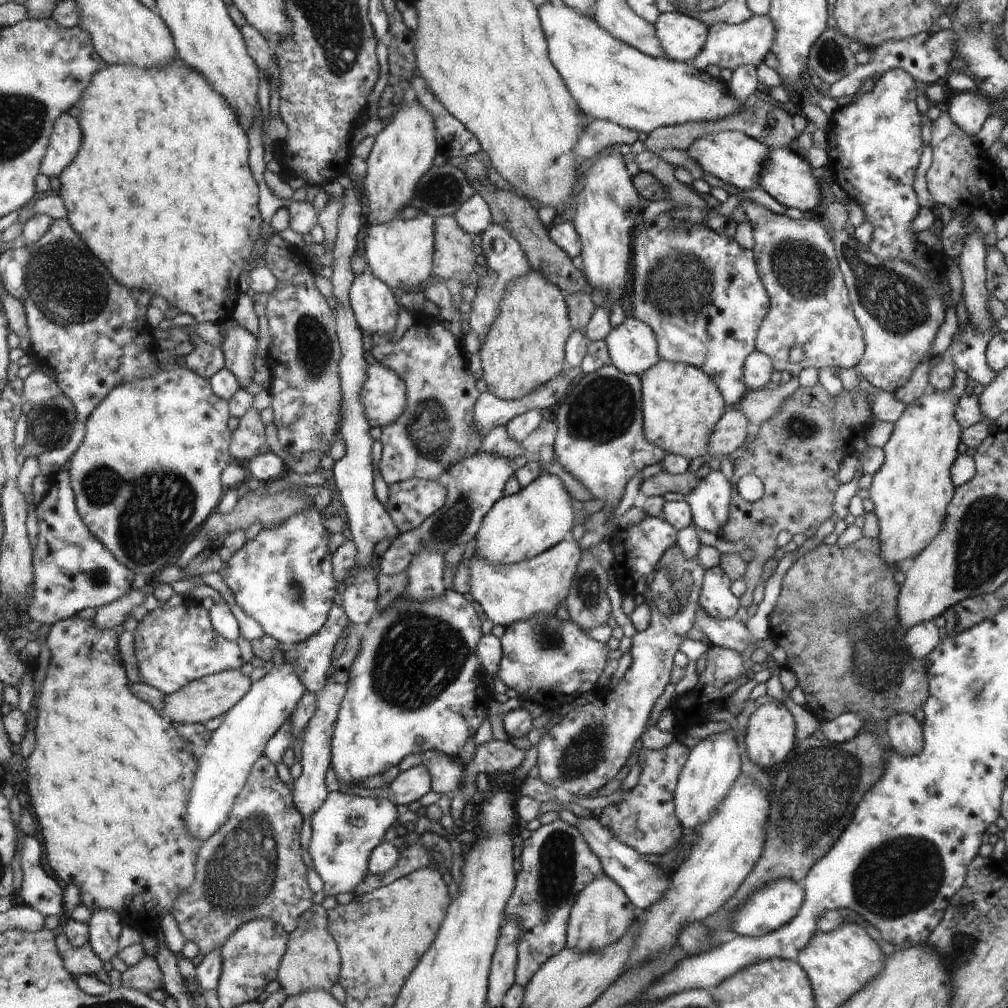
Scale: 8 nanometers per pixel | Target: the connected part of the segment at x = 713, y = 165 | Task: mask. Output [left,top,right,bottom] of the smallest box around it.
[687,131,772,191]

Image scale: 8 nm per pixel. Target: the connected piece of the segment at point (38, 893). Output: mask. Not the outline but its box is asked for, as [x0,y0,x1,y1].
[21,834,67,916]

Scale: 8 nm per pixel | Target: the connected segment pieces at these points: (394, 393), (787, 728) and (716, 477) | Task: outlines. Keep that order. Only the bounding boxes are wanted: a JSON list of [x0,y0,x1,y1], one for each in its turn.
[[360,364,407,428],[745,702,796,768],[685,471,734,535]]

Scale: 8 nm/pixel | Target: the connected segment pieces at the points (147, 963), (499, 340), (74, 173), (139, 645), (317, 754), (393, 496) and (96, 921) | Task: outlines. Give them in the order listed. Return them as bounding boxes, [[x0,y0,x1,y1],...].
[[122,956,166,993],[481,270,570,400],[59,55,260,325],[134,601,253,694],[295,683,347,818],[385,480,446,533],[90,910,126,962]]

